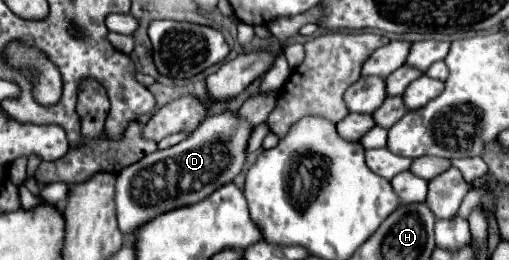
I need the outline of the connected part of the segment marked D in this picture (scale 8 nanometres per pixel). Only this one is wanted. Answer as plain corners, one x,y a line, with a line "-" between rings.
224,110
208,116
180,144
166,150
156,150
140,162
124,168
120,176
116,176
116,210
122,234
134,232
138,224
148,222
158,214
196,204
224,184
232,182
246,164
246,150
252,130
254,128
248,122
242,122
238,114

